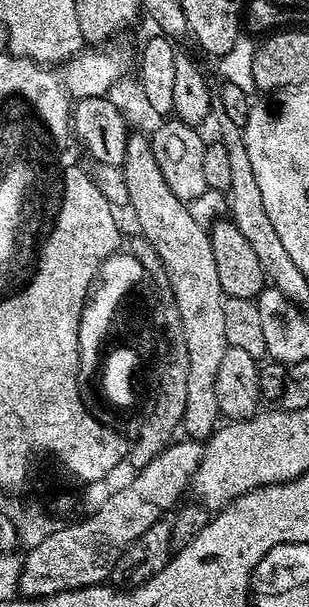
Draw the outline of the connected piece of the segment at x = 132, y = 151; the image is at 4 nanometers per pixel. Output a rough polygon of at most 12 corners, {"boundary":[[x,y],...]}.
{"boundary":[[147,134],[122,168],[186,337],[184,435],[211,439],[229,347],[212,236]]}

